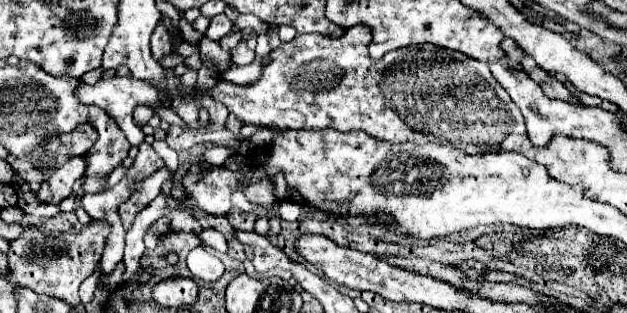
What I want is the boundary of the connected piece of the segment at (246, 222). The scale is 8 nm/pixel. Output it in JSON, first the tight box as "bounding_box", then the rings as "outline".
{"bounding_box":[227,209,255,231],"outline":[[[230,209],[227,213],[227,219],[231,223],[232,227],[241,231],[253,231],[253,223],[255,223],[255,215],[253,213],[245,213],[245,211],[239,211],[239,209]]]}

